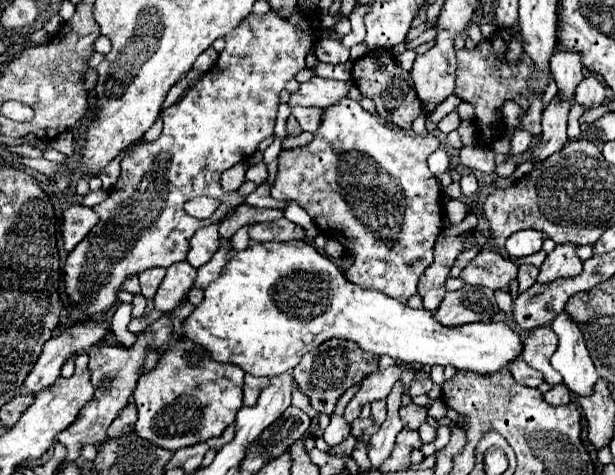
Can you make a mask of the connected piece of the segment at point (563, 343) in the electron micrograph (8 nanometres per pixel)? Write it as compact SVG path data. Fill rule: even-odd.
M560 312L560 316L552 322L552 330L558 336L558 348L550 358L550 364L560 372L564 384L576 398L592 396L594 384L598 382L598 372L588 356L580 328L576 328L576 324L572 324L572 320Z

